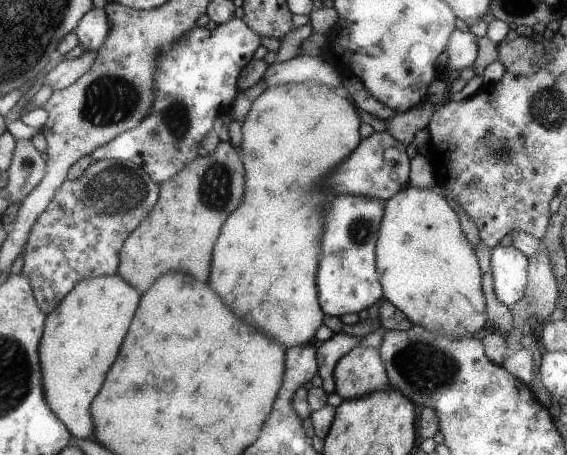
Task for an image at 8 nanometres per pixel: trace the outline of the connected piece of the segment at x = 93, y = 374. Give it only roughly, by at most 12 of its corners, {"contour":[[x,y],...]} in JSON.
{"contour":[[118,273],[80,281],[48,315],[46,397],[75,438],[140,295]]}

